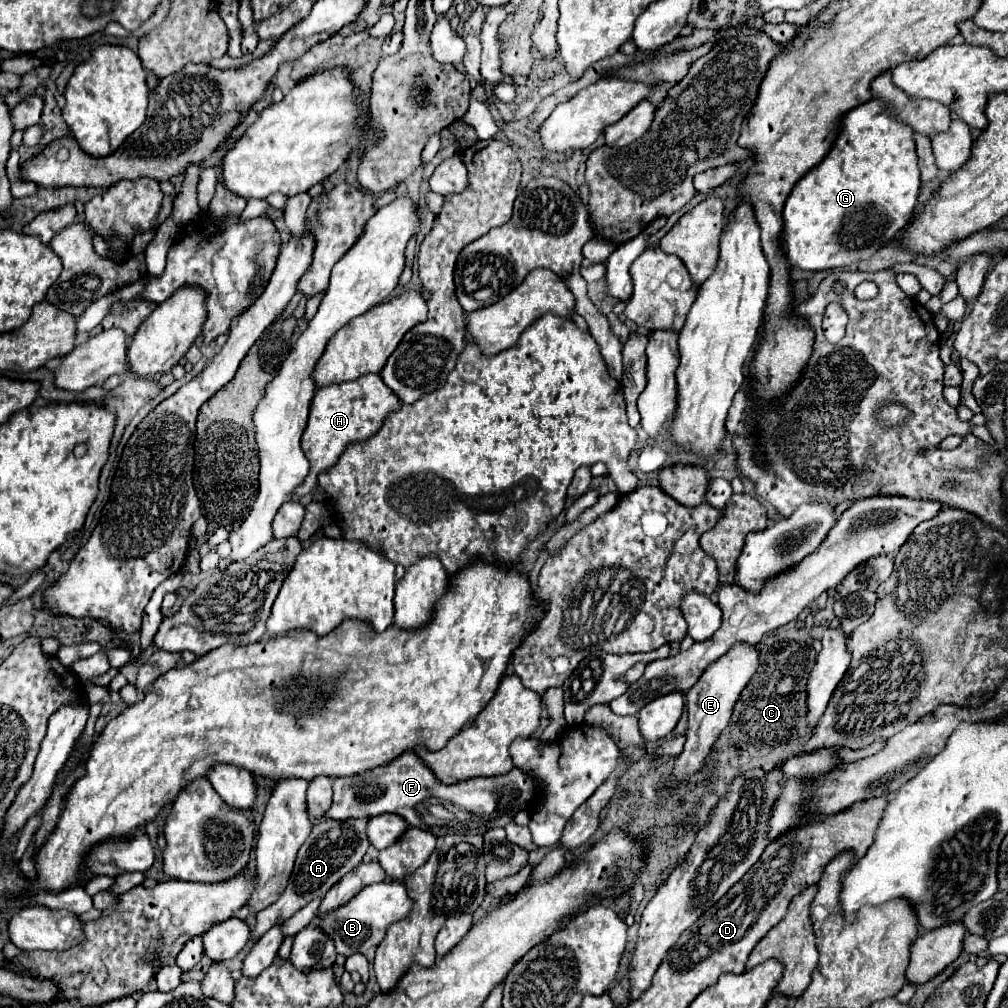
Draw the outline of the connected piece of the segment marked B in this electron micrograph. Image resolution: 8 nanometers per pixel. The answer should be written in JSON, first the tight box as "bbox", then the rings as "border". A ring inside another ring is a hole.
{"bbox":[316,882,412,956],"border":[[[380,882],[380,884],[370,884],[362,888],[348,904],[326,912],[316,918],[316,926],[334,942],[336,952],[342,956],[352,956],[356,952],[366,952],[382,942],[382,936],[386,928],[392,922],[398,922],[410,914],[412,900],[406,894],[406,888],[402,882]]]}

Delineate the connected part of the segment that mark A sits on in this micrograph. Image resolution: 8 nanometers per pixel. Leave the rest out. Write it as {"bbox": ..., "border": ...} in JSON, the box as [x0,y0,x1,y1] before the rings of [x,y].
{"bbox":[250,818,370,942],"border":[[[324,818],[322,822],[314,824],[310,836],[298,850],[296,864],[294,864],[286,890],[274,904],[270,904],[270,908],[256,914],[256,926],[250,932],[252,942],[260,940],[272,926],[284,924],[308,902],[322,898],[344,874],[348,874],[354,866],[358,866],[358,862],[362,862],[362,856],[366,854],[366,850],[370,846],[370,842],[366,840],[366,824],[368,824],[368,818],[366,820],[346,820],[346,822],[336,822],[336,820]]]}

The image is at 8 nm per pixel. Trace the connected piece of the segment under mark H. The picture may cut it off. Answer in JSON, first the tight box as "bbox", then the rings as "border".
{"bbox":[294,374,400,496],"border":[[[366,374],[354,382],[342,382],[342,384],[330,384],[316,390],[316,396],[310,406],[308,426],[302,434],[302,450],[310,462],[310,470],[304,478],[304,482],[294,490],[294,496],[304,496],[316,488],[316,478],[322,470],[336,464],[338,456],[350,442],[366,440],[372,436],[380,426],[384,416],[400,408],[398,396],[390,392],[390,388],[382,382],[378,374]]]}

